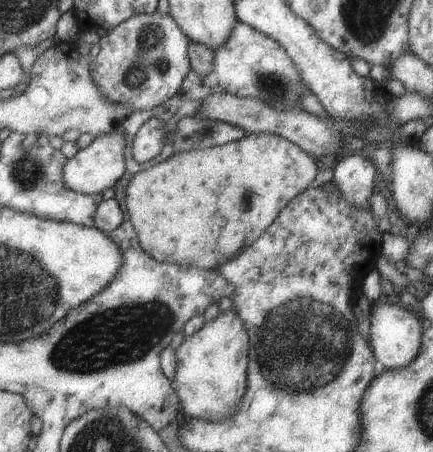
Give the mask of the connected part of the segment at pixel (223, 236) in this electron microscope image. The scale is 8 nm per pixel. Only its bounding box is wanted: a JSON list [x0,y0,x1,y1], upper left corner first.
[125,133,320,269]

